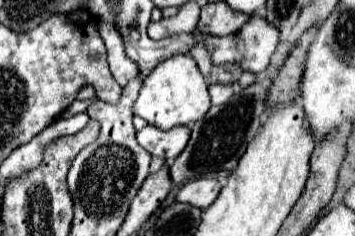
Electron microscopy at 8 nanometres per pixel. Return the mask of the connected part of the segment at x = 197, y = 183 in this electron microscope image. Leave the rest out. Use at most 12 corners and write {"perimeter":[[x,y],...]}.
{"perimeter":[[196,178],[176,200],[206,210],[220,194],[220,182]]}

